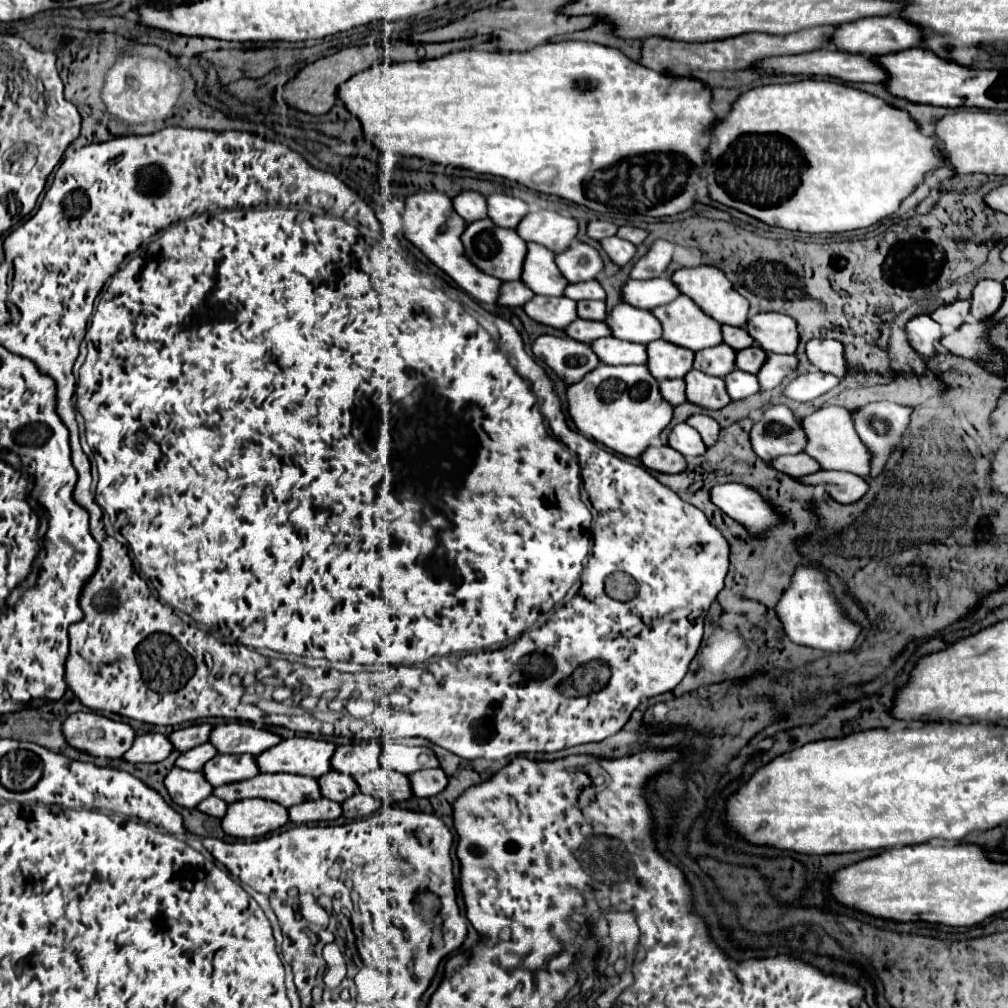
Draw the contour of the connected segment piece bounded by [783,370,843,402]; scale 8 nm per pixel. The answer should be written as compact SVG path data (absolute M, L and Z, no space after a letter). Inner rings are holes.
M817 370L817 372L805 374L805 376L797 376L783 394L797 402L809 402L809 400L833 390L835 386L839 386L841 380L843 378L839 378L835 374L825 374L825 372Z

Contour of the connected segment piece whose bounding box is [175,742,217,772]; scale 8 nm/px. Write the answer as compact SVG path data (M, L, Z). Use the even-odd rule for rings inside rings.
M205 742L197 748L191 748L187 752L183 752L179 758L177 758L177 766L185 768L185 770L201 770L205 766L207 760L211 760L213 756L217 756L217 748L211 744L211 742Z

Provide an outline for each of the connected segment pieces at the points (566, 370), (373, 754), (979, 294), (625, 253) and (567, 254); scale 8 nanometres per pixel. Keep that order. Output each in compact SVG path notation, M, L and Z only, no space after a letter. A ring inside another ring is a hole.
M539 336L533 342L533 354L553 368L555 374L567 384L579 382L587 372L601 364L597 354L593 354L591 344L577 342L567 336Z
M373 740L337 746L333 754L333 770L349 776L365 774L377 766L379 766L379 746Z
M981 280L975 290L973 290L973 298L971 298L971 314L983 322L987 318L991 318L1003 304L1003 294L1005 288L1003 284L995 282L995 280Z
M609 236L601 240L601 246L617 266L625 266L635 256L635 244L621 240L619 236Z
M577 238L565 252L555 258L555 262L569 282L593 280L603 270L603 260L599 252L591 244L585 244Z

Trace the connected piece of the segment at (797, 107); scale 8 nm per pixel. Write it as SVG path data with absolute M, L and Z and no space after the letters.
M807 78L807 80L799 80L799 82L791 82L791 84L769 84L769 86L753 88L737 98L737 102L733 104L727 118L723 118L721 122L715 124L715 138L717 138L717 142L709 146L709 166L705 168L705 178L711 188L711 192L709 192L711 198L725 206L737 208L753 218L759 218L765 224L781 226L787 230L801 230L801 232L809 232L809 234L847 232L847 230L873 226L881 218L887 218L893 212L897 212L901 202L923 182L923 178L927 174L931 174L933 170L937 170L945 162L941 158L943 154L937 150L937 140L933 136L921 134L915 118L907 110L893 108L891 104L887 104L885 100L881 100L869 92L863 92L863 90L857 90L857 88L851 88L847 84L833 82L833 80Z

